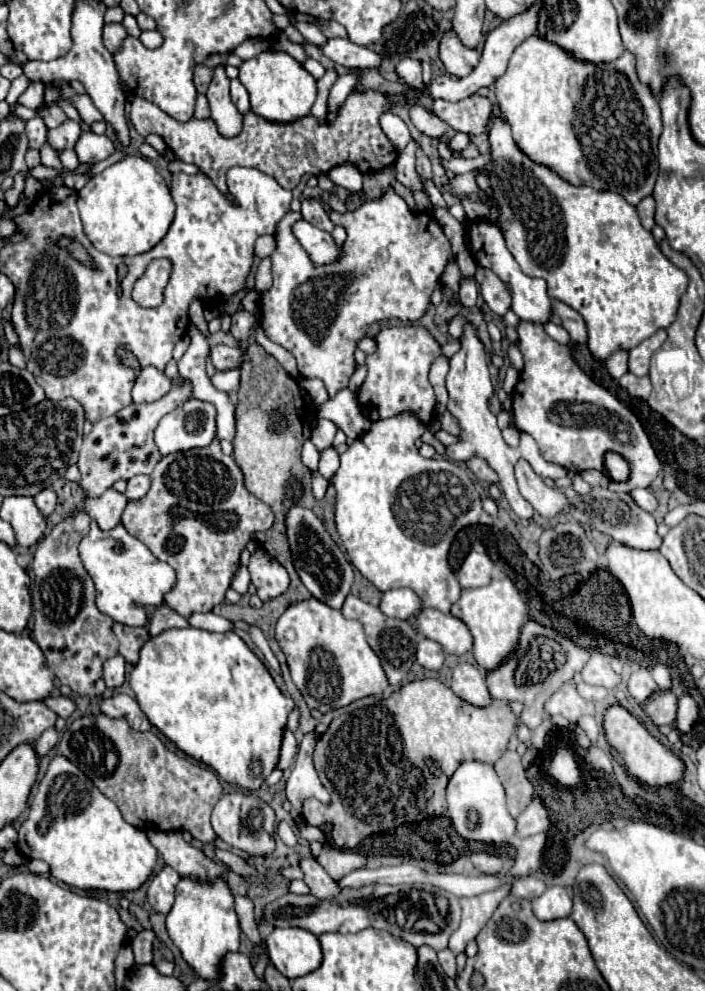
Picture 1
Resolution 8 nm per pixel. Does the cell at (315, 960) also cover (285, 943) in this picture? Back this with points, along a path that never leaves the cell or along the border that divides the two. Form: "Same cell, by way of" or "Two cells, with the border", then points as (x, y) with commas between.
Same cell, by way of (293, 951)

